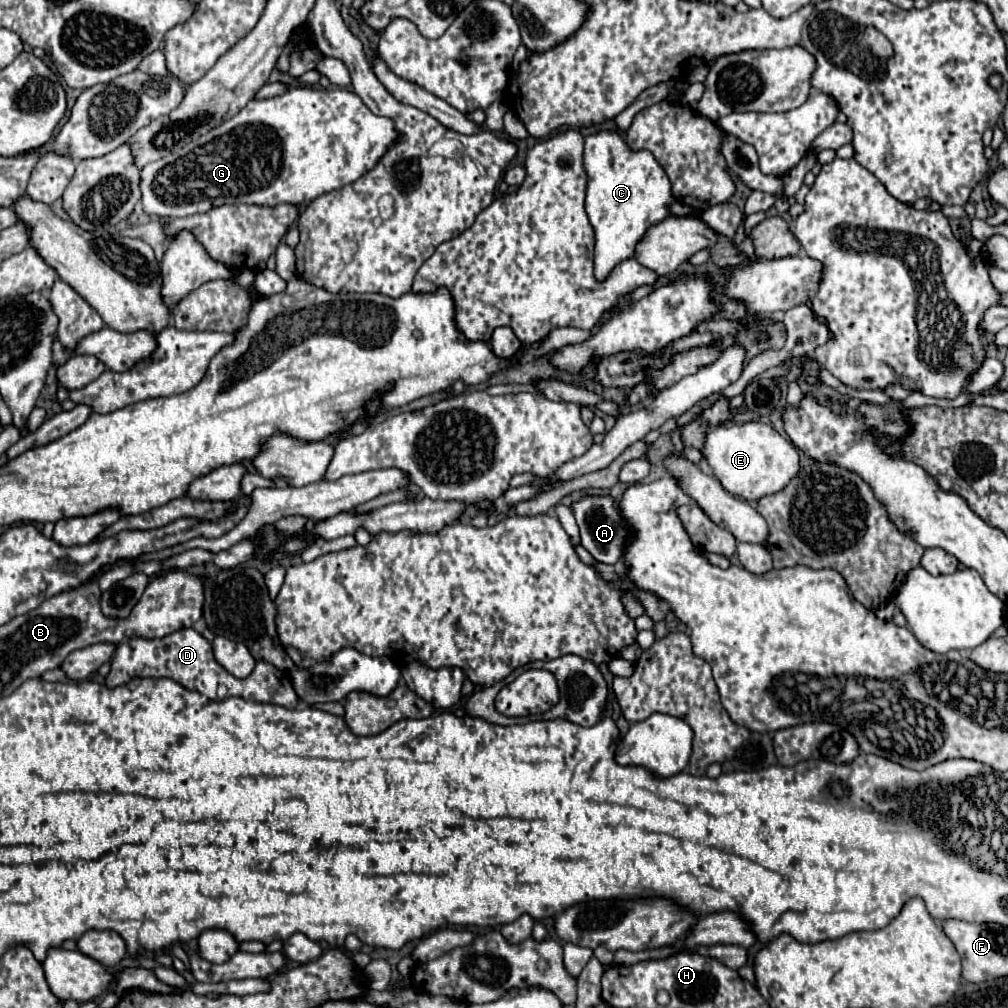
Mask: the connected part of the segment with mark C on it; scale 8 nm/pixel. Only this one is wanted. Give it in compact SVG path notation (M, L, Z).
M597 132L593 136L585 138L585 158L583 166L589 176L587 184L587 200L585 200L585 210L589 216L589 222L595 230L595 278L603 282L611 270L621 264L623 260L635 258L635 246L641 242L645 236L645 230L649 226L655 226L657 222L663 222L669 218L669 206L673 206L675 198L671 192L671 182L665 174L665 170L657 164L651 152L641 150L641 152L631 152L621 134L617 132Z

